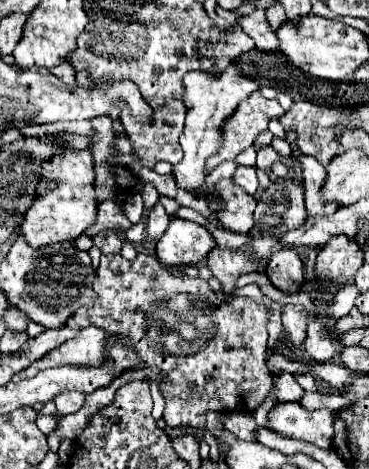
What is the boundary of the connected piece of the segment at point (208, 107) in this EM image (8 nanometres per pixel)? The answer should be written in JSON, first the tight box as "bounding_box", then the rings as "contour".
{"bounding_box":[172,66,258,192],"contour":[[[228,66],[226,70],[222,70],[220,78],[210,78],[208,72],[188,72],[184,76],[184,86],[186,86],[186,94],[184,94],[184,102],[188,106],[188,114],[186,114],[186,128],[184,134],[180,136],[180,146],[184,150],[184,158],[180,164],[176,164],[176,168],[172,170],[176,184],[188,192],[196,192],[196,188],[200,188],[204,184],[204,162],[208,156],[212,156],[218,148],[220,148],[220,126],[224,124],[224,118],[228,114],[232,114],[232,110],[236,110],[238,102],[242,102],[244,98],[248,98],[248,94],[252,94],[254,90],[258,90],[258,84],[250,78],[246,78],[242,72],[238,72],[234,66]]]}

